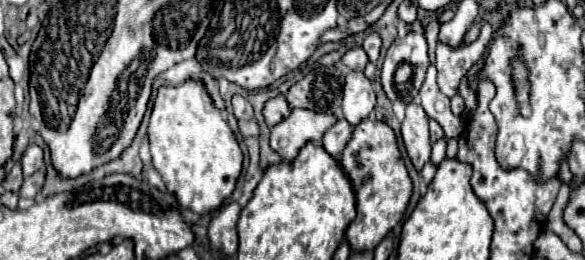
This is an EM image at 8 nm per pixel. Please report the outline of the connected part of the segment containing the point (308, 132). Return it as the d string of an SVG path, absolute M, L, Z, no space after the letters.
M291 110L291 116L271 128L271 148L285 160L293 160L307 142L321 142L323 134L337 122L335 114L315 110Z

